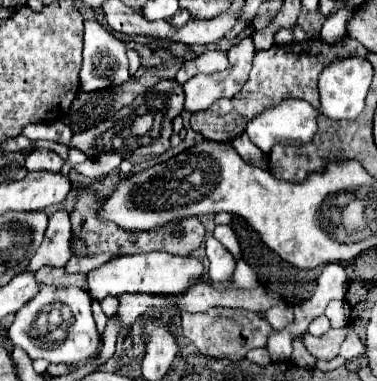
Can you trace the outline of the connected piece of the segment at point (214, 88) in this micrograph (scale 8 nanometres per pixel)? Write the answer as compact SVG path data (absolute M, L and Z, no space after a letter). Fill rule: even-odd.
M243 38L239 44L227 50L229 68L213 74L197 74L183 84L185 90L185 110L201 112L221 98L233 98L241 92L247 82L251 62L255 56L255 46L251 38Z

